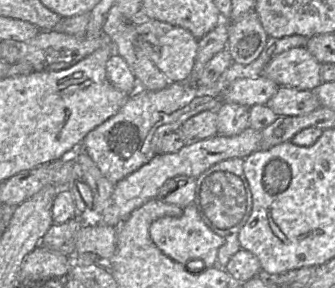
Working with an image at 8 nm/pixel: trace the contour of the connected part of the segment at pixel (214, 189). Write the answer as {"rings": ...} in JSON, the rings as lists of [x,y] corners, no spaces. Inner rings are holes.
{"rings":[[[231,158],[211,166],[196,178],[194,204],[206,225],[225,239],[218,250],[217,265],[225,268],[240,249],[238,234],[247,222],[252,210],[252,194],[243,172],[244,159]]]}

